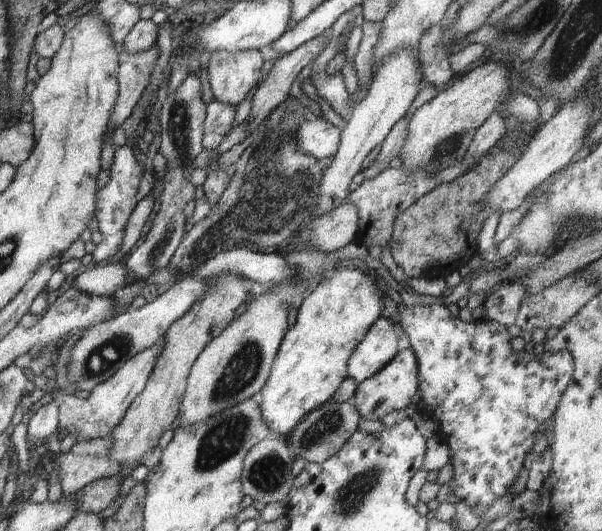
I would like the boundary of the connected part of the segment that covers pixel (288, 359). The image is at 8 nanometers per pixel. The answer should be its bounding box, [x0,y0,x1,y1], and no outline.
[258,266,395,438]

